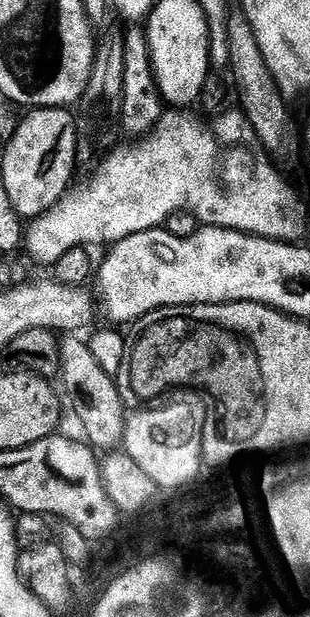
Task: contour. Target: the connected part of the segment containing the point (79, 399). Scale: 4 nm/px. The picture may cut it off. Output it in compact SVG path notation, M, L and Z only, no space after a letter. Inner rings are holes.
M80 337L65 338L60 353L63 359L62 380L64 379L65 387L63 387L63 390L66 392L66 395L66 390L68 390L68 395L72 398L72 403L76 406L77 413L80 414L80 423L84 426L85 433L88 434L86 436L87 442L97 452L115 452L124 442L124 430L128 424L126 410L124 411L125 396L122 394L121 384L117 382L113 375L106 373L106 369L102 369L102 365L98 365L98 361L94 361L94 353L92 352L91 346L85 340L83 343Z

